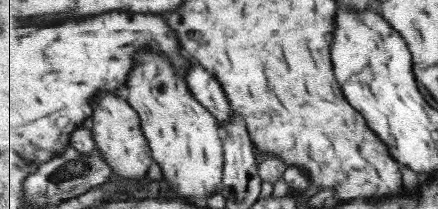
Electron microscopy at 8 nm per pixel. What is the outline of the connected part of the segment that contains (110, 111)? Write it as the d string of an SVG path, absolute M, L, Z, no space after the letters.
M103 92L99 100L95 100L95 116L93 116L93 135L96 148L101 149L105 161L113 167L113 173L121 175L123 178L143 178L149 172L149 166L154 162L151 152L151 145L147 141L143 132L142 120L139 112L133 110L133 106L113 94L113 92Z

